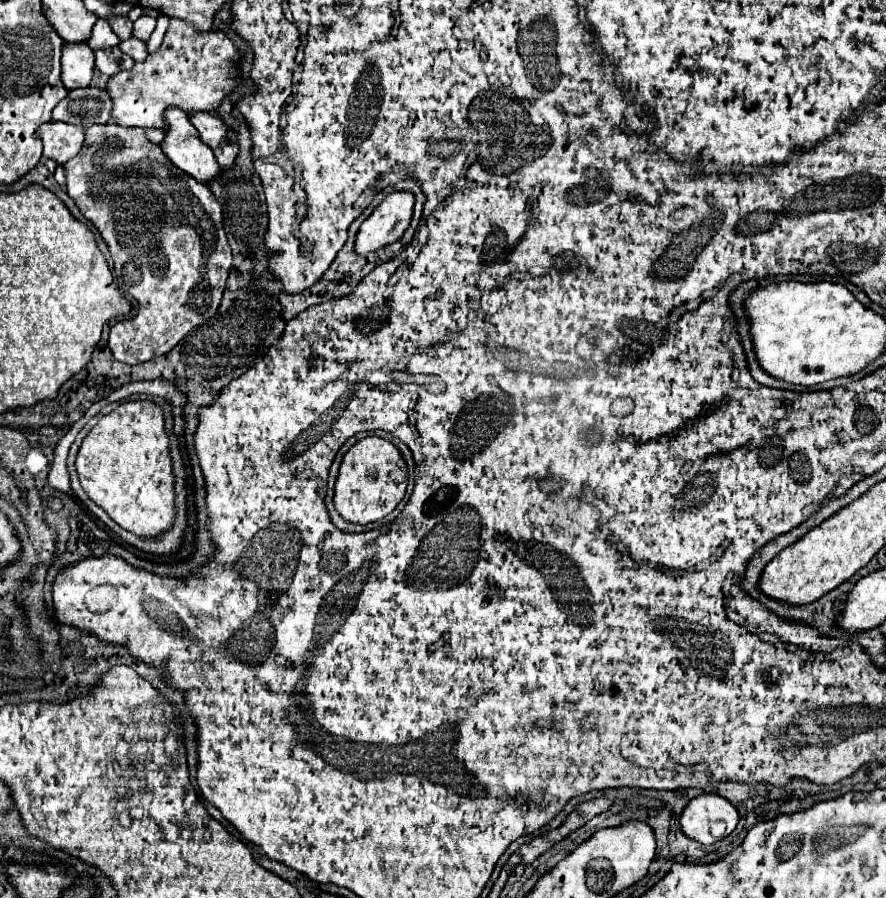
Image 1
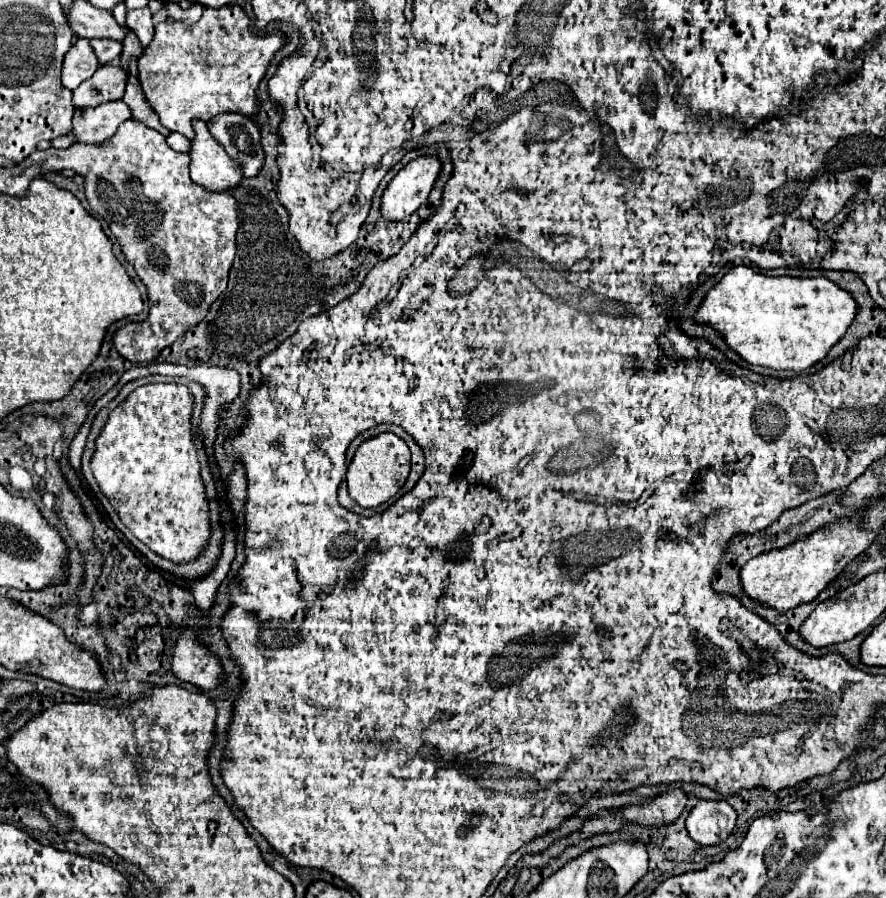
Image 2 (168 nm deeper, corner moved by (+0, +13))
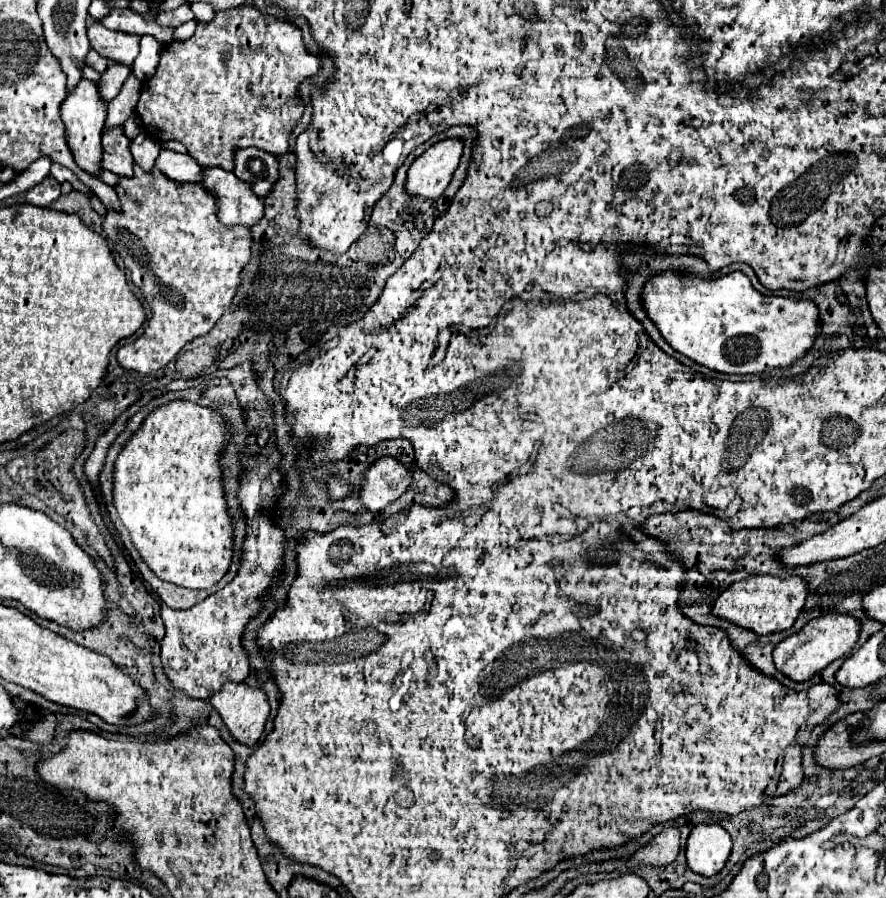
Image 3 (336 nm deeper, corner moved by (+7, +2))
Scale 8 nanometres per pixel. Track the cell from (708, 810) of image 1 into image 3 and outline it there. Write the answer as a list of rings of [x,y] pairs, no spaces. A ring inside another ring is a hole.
[[[698,823],[694,825],[686,843],[688,867],[700,875],[718,873],[732,849],[732,839],[728,831],[718,823]]]

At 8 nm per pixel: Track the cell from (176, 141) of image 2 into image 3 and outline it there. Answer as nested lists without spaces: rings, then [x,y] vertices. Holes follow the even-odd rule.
[[[162,149],[156,159],[156,167],[160,167],[160,171],[164,171],[164,175],[168,175],[180,183],[182,181],[200,183],[202,167],[196,165],[190,155],[180,155],[180,153]]]

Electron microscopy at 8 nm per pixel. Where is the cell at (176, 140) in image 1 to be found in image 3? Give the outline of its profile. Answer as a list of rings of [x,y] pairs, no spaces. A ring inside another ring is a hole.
[[[204,167],[202,169],[202,181],[200,185],[214,195],[216,201],[216,215],[224,225],[250,225],[260,221],[260,215],[264,215],[264,203],[260,197],[256,197],[248,183],[240,181],[234,173],[224,171],[222,167]]]

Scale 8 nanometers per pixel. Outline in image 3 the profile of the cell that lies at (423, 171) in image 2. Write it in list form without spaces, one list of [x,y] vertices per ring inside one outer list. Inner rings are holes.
[[[458,139],[438,141],[430,149],[426,149],[408,169],[406,177],[406,191],[410,197],[418,199],[438,199],[454,169],[458,167],[462,155],[462,143]]]

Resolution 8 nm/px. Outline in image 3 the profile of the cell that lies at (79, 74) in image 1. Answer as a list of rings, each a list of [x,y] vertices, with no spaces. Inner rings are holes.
[[[80,79],[80,83],[68,91],[66,99],[60,105],[60,115],[62,121],[66,125],[66,133],[68,133],[68,147],[78,163],[78,167],[82,167],[84,171],[98,175],[100,167],[100,137],[102,137],[102,129],[104,129],[104,119],[106,119],[106,103],[100,99],[94,81],[90,79]]]

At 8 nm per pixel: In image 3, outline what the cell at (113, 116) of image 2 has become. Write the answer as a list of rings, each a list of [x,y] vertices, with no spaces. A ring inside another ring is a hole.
[[[110,127],[104,131],[104,151],[102,167],[116,175],[132,175],[132,153],[130,137],[124,135],[124,127]]]

